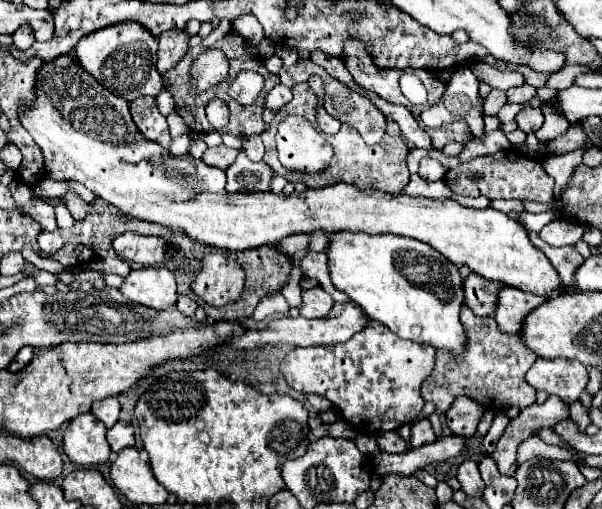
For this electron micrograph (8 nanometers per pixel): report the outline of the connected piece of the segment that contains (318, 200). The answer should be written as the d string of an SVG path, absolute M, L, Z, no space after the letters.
M72 55L58 57L50 63L44 63L38 71L38 83L36 83L36 101L28 109L20 109L20 121L32 135L32 139L40 145L44 159L46 159L46 171L48 177L54 181L66 181L76 179L84 183L90 191L94 191L100 199L108 201L116 209L122 209L124 215L158 223L174 231L186 233L190 239L214 247L222 247L228 251L244 251L252 247L262 245L276 245L282 237L294 235L294 233L314 233L314 231L364 231L368 235L378 233L392 233L392 235L404 235L418 241L428 243L436 251L440 251L448 261L452 261L458 267L468 267L470 271L500 281L512 287L518 287L528 293L548 295L552 291L564 293L558 273L548 261L548 257L536 249L526 229L510 219L506 213L496 209L470 209L462 207L454 199L426 199L426 197L410 197L410 195L390 195L382 191L358 191L354 185L338 183L328 185L322 189L306 189L302 193L226 193L226 173L222 169L214 169L200 159L194 159L190 155L176 157L162 149L156 141L146 141L142 133L138 133L138 127L134 127L128 103L122 97L112 95L108 89L104 89L94 77L90 77L86 71L80 69L78 61Z

